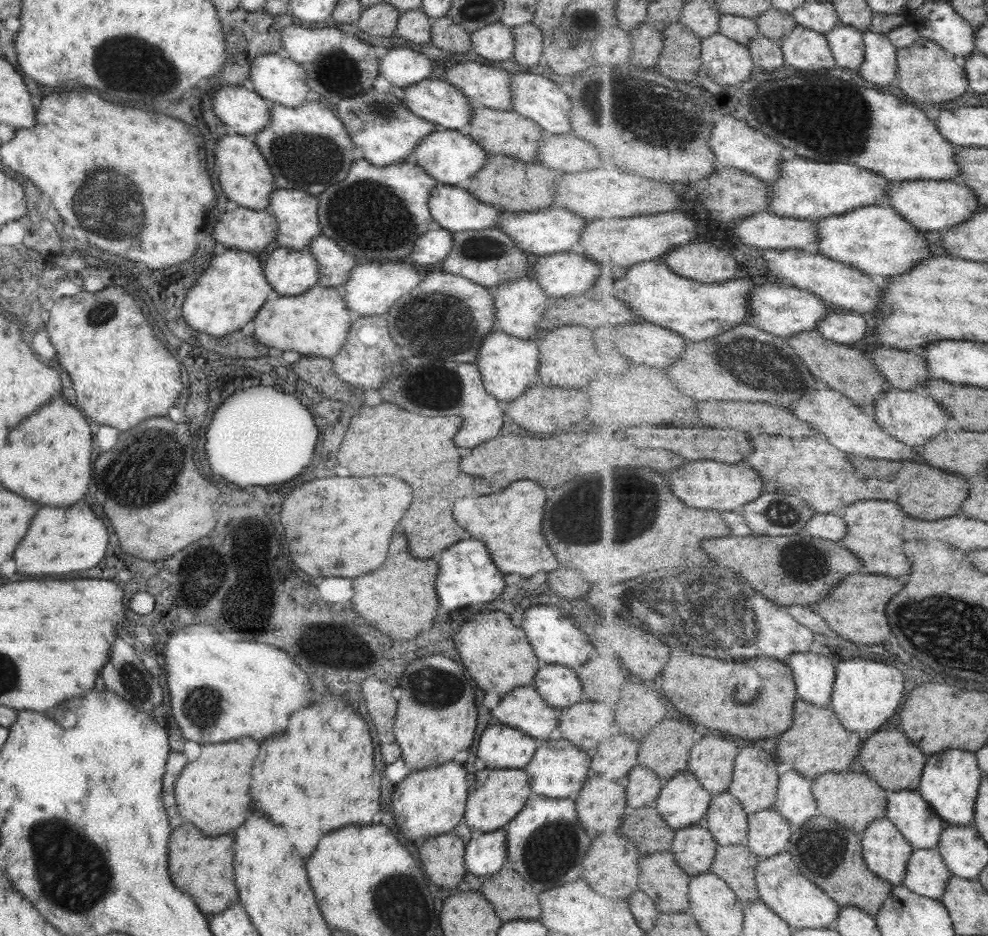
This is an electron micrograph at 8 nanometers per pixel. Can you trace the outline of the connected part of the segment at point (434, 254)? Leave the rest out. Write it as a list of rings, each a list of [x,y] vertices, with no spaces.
[[[432,227],[423,232],[411,249],[409,258],[411,264],[435,264],[445,260],[452,247],[451,232],[438,227]]]

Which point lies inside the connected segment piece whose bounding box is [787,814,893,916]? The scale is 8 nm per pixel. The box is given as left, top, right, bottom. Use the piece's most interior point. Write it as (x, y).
(845, 876)

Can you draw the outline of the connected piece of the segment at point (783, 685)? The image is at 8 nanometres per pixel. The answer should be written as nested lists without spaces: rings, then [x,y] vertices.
[[[675,650],[671,652],[671,660],[663,670],[665,676],[663,690],[673,702],[693,702],[693,704],[675,704],[675,706],[707,728],[715,728],[715,730],[737,734],[741,738],[755,738],[755,740],[769,738],[779,732],[787,732],[793,726],[793,712],[795,712],[793,704],[797,700],[796,676],[793,676],[793,670],[773,657],[765,660],[749,660],[747,664],[743,664],[749,668],[757,668],[757,672],[765,680],[765,686],[761,688],[757,700],[751,704],[743,704],[729,694],[729,676],[735,674],[737,666],[741,664],[699,656],[685,650]]]

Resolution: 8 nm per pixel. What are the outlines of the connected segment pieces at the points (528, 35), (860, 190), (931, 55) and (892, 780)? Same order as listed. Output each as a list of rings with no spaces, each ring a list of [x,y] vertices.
[[[531,22],[510,29],[513,39],[513,54],[510,60],[515,60],[521,66],[542,64],[542,32]]]
[[[797,156],[784,161],[781,178],[770,185],[769,210],[778,215],[817,222],[856,208],[887,203],[892,186],[890,180],[856,164],[827,164]]]
[[[919,37],[909,48],[898,48],[898,82],[899,94],[911,98],[915,102],[945,102],[957,100],[963,94],[970,94],[968,75],[958,59],[948,49],[934,40]]]
[[[893,730],[893,732],[879,732],[873,738],[869,738],[865,748],[861,750],[861,762],[867,774],[873,776],[873,780],[877,780],[883,788],[889,788],[894,792],[903,788],[918,789],[920,787],[923,780],[921,774],[927,764],[927,756],[921,752],[921,748],[913,746],[903,732]]]

